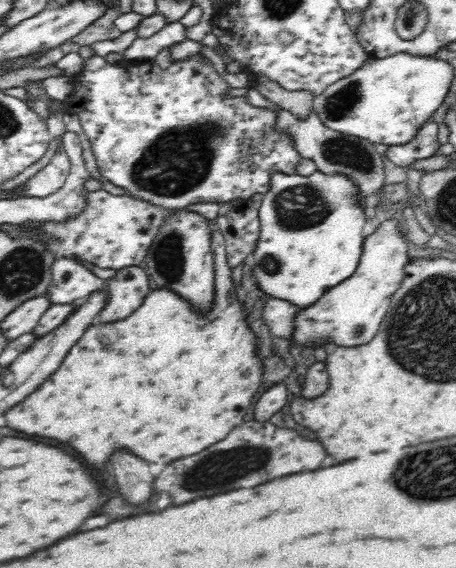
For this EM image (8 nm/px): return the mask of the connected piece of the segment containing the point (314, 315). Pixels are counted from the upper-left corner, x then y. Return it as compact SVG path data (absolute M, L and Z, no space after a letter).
M386 219L364 240L355 273L329 288L314 304L298 309L293 322L290 343L314 347L318 342L352 348L366 344L378 332L390 308L391 296L404 278L405 266L413 260L408 256L408 239L400 233L396 219Z

